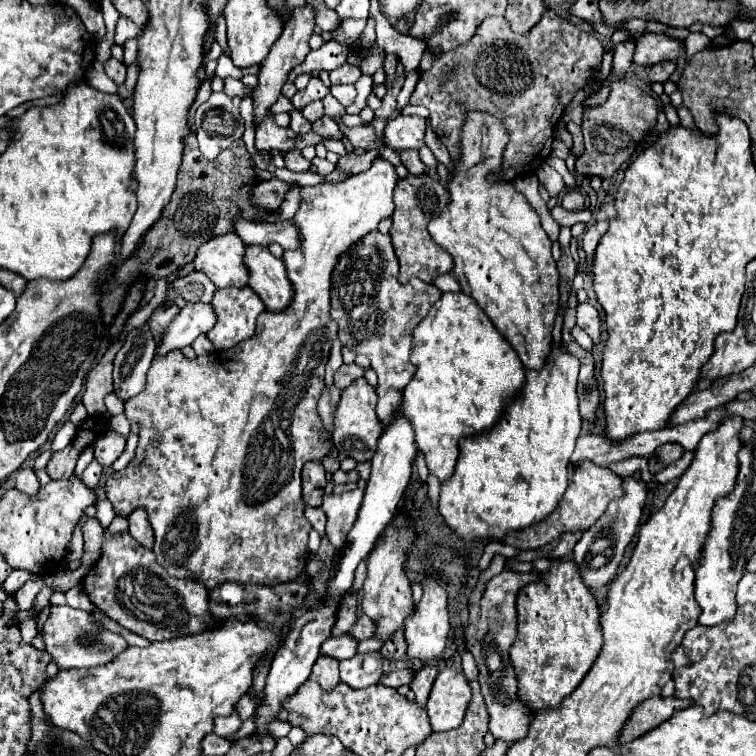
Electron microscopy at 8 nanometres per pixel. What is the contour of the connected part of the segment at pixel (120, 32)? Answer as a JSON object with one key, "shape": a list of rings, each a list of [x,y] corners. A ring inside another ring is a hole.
{"shape":[[[120,16],[120,18],[118,18],[118,26],[116,26],[116,44],[124,46],[126,40],[136,38],[136,36],[140,36],[140,34],[142,34],[142,28],[138,28],[130,18],[126,18],[126,16]]]}

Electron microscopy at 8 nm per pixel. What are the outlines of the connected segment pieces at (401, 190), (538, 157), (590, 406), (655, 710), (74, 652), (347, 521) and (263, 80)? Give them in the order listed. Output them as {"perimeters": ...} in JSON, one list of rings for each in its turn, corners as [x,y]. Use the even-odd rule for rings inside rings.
{"perimeters":[[[[408,176],[404,180],[398,182],[398,188],[394,190],[394,204],[396,210],[392,214],[392,228],[390,228],[390,236],[392,236],[392,244],[398,252],[398,260],[400,260],[400,276],[398,280],[402,284],[406,284],[410,278],[420,278],[424,282],[434,282],[436,276],[440,274],[448,274],[454,268],[452,258],[442,252],[442,248],[438,248],[438,244],[434,244],[434,240],[430,238],[426,226],[428,222],[446,208],[446,204],[450,202],[448,190],[446,186],[442,186],[436,178],[432,176]]],[[[546,10],[528,36],[514,36],[504,18],[486,18],[482,28],[478,28],[476,40],[466,44],[466,48],[458,48],[458,76],[450,84],[440,84],[436,74],[422,76],[410,104],[422,104],[430,110],[430,128],[448,148],[454,162],[462,156],[460,132],[466,112],[488,112],[502,120],[510,142],[504,148],[502,172],[492,178],[510,182],[524,172],[538,170],[546,162],[552,150],[554,128],[574,94],[590,82],[590,68],[600,66],[602,54],[600,40],[562,20],[554,10]]],[[[572,287],[568,300],[568,310],[566,311],[562,340],[568,352],[580,363],[578,376],[578,398],[580,398],[580,412],[584,420],[594,420],[596,418],[596,408],[600,402],[598,394],[598,384],[594,378],[595,362],[592,354],[588,350],[583,350],[573,339],[571,329],[576,325],[575,309],[578,305],[576,290]]],[[[650,698],[646,700],[646,704],[638,706],[638,712],[634,712],[634,716],[630,716],[630,724],[626,724],[626,732],[622,732],[622,740],[618,744],[626,744],[632,742],[640,736],[644,736],[646,732],[650,732],[652,728],[656,728],[658,724],[666,722],[674,712],[684,710],[688,706],[692,706],[694,700],[686,698]]],[[[68,604],[66,606],[50,606],[50,616],[44,624],[42,630],[42,638],[44,638],[44,646],[46,652],[52,656],[52,660],[56,662],[56,666],[60,670],[70,670],[70,668],[94,668],[94,666],[102,666],[108,664],[110,660],[114,660],[122,650],[128,648],[126,640],[110,630],[102,630],[102,636],[98,636],[98,644],[92,648],[86,648],[82,644],[78,644],[78,638],[82,634],[90,634],[94,632],[92,626],[92,618],[90,612],[84,610],[74,610]]],[[[360,488],[344,492],[344,494],[326,494],[324,496],[322,510],[328,516],[326,536],[336,550],[346,546],[346,538],[354,526],[354,520],[358,518],[362,498],[364,498],[364,490],[360,490]]],[[[304,4],[304,6],[298,6],[290,12],[290,18],[286,20],[286,26],[284,26],[284,32],[280,34],[280,38],[274,42],[270,54],[266,56],[266,60],[260,64],[260,72],[258,72],[258,86],[254,88],[254,122],[262,120],[262,116],[268,112],[268,108],[276,102],[276,98],[280,96],[280,90],[286,82],[286,76],[288,72],[302,64],[304,58],[308,56],[310,52],[310,46],[308,46],[308,40],[314,32],[314,26],[316,26],[316,12],[314,12],[314,6],[312,4]]]]}

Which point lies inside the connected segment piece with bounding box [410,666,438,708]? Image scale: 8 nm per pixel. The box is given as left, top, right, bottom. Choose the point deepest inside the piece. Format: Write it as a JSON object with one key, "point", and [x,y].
{"point":[423,682]}

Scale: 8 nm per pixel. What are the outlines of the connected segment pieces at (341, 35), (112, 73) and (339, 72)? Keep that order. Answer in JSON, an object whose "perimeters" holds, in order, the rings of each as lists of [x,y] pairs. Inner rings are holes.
{"perimeters":[[[[344,18],[340,22],[340,26],[332,32],[332,38],[336,42],[340,42],[342,46],[350,46],[354,44],[360,34],[364,32],[364,26],[366,26],[366,20],[358,20],[358,18]]],[[[110,58],[108,62],[106,62],[106,74],[108,74],[108,78],[114,82],[114,84],[118,84],[118,86],[122,86],[124,82],[126,82],[126,66],[122,64],[122,62],[118,62],[118,60],[114,60],[114,58]]],[[[344,64],[336,70],[330,72],[330,82],[332,84],[356,84],[356,80],[362,76],[360,68],[358,66],[352,66],[352,64]]]]}

